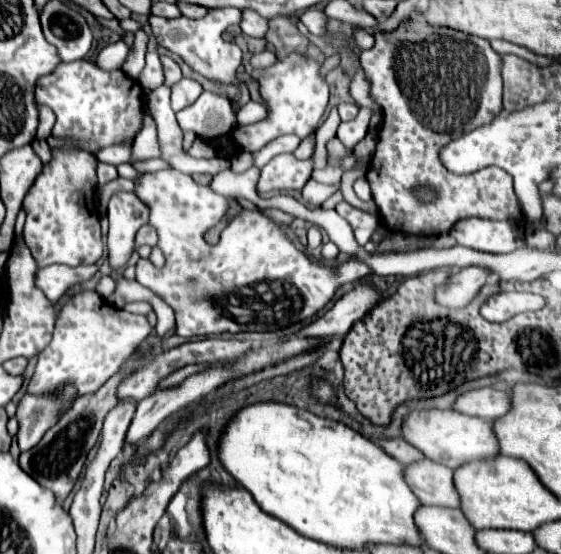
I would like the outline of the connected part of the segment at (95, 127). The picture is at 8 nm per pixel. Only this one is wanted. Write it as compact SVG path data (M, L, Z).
M61 62L35 84L35 102L49 106L57 122L55 138L75 138L83 150L101 150L111 144L131 144L143 126L143 90L123 70L101 70L93 62Z

